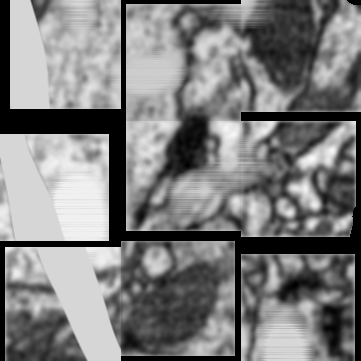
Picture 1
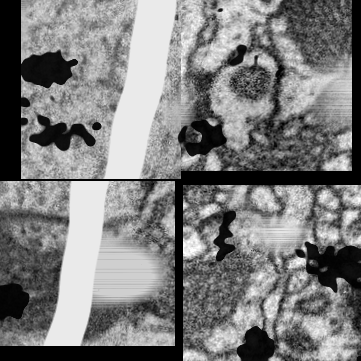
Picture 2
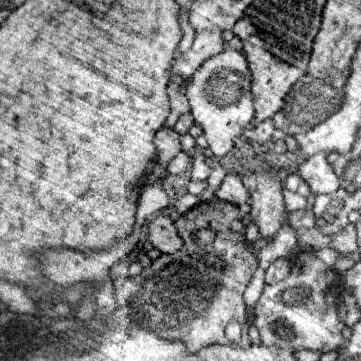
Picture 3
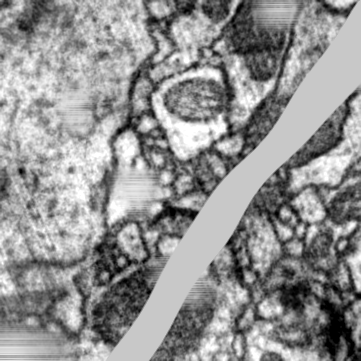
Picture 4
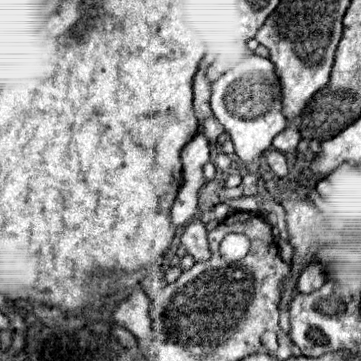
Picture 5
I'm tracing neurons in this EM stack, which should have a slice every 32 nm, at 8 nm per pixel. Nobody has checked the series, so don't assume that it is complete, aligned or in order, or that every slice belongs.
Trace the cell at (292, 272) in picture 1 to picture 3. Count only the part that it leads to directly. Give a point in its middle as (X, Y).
(301, 219)

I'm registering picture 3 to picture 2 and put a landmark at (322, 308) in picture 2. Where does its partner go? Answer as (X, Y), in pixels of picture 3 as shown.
(304, 296)

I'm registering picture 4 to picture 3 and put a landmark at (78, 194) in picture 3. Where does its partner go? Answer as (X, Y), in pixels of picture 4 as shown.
(45, 201)

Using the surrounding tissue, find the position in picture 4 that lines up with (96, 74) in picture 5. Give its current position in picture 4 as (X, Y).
(42, 66)

